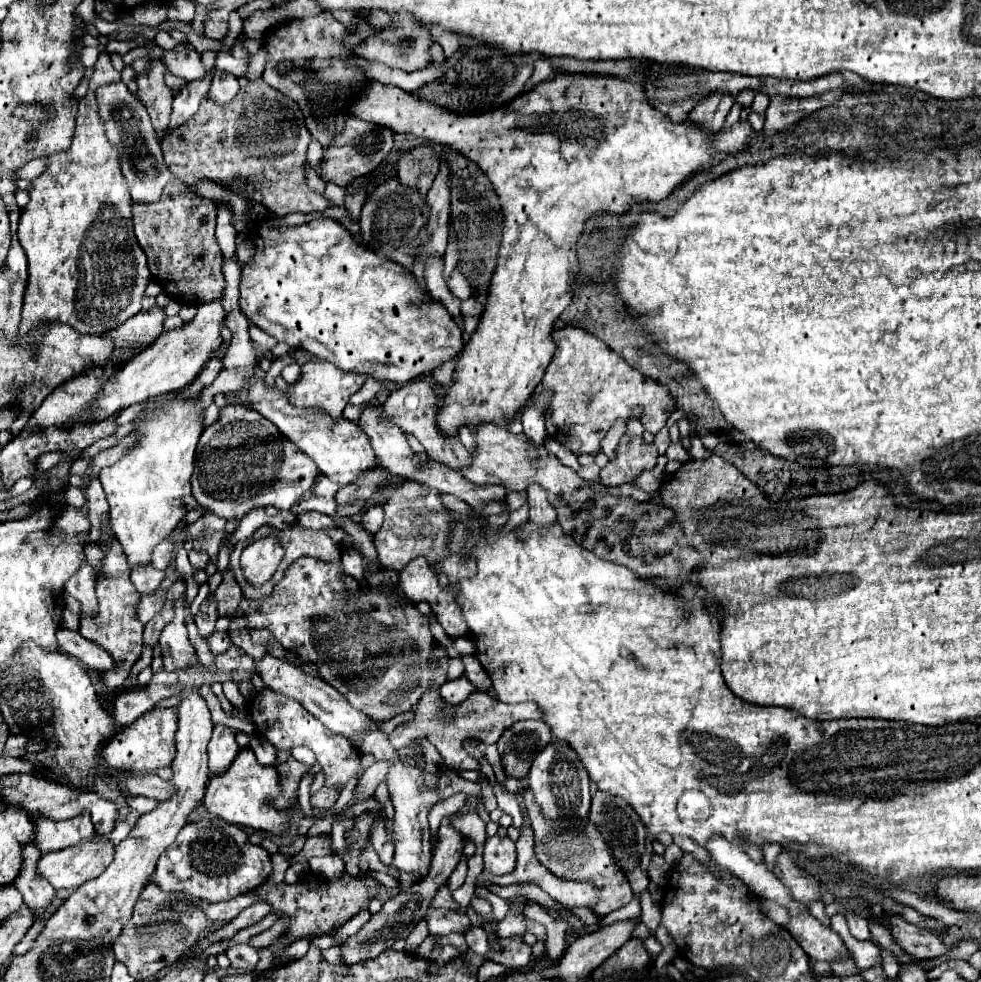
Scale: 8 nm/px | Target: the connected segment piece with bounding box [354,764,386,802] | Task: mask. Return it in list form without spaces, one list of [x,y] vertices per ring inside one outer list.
[[[372,764],[364,776],[358,780],[356,788],[354,788],[354,796],[358,798],[358,802],[364,802],[366,798],[370,798],[374,794],[374,790],[378,788],[378,784],[384,780],[386,768],[382,768],[382,764]]]

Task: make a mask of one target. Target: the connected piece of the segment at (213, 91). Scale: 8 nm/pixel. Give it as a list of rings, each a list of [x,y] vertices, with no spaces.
[[[214,68],[214,78],[212,78],[212,86],[210,86],[208,96],[218,104],[226,104],[236,94],[238,94],[238,78],[224,72],[224,70]]]

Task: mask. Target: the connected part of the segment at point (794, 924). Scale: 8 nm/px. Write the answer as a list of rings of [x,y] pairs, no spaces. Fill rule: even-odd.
[[[790,914],[786,930],[800,944],[800,948],[810,956],[810,960],[838,960],[848,954],[844,942],[828,926],[820,924],[812,914]]]

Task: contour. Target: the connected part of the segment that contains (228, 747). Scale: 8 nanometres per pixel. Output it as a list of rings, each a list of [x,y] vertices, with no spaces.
[[[216,726],[210,746],[208,746],[208,756],[210,756],[210,774],[222,774],[230,768],[234,758],[238,756],[240,746],[234,740],[234,730],[228,726]]]

